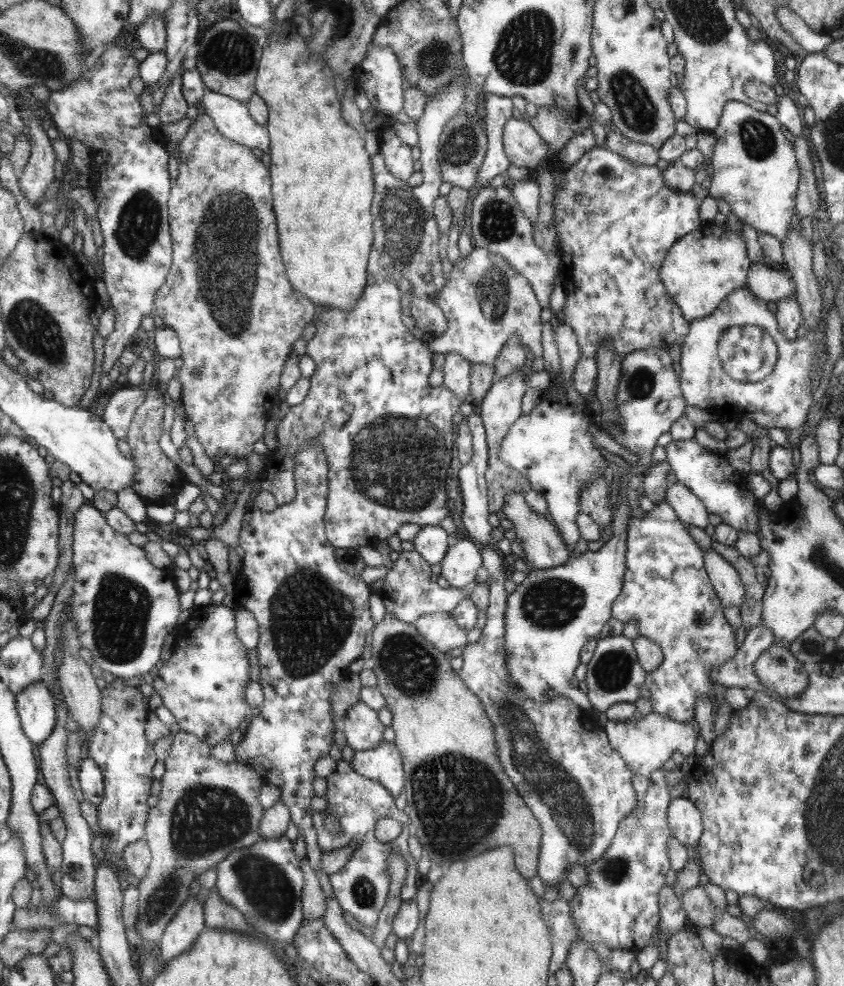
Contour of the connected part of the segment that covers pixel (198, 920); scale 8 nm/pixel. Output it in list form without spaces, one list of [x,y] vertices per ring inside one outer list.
[[[190,896],[166,927],[156,951],[168,963],[184,950],[188,950],[206,927],[203,904]]]

